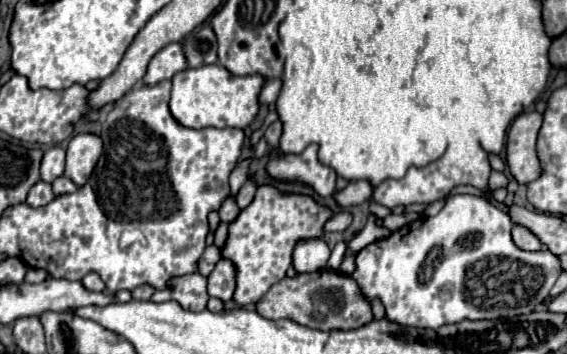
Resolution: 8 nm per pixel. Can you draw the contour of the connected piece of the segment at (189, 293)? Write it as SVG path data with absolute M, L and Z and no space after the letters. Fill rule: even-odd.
M189 273L185 277L173 277L173 281L169 281L169 285L165 285L165 289L155 291L151 301L155 301L155 303L177 301L183 309L203 311L209 301L207 277L203 277L199 273Z

